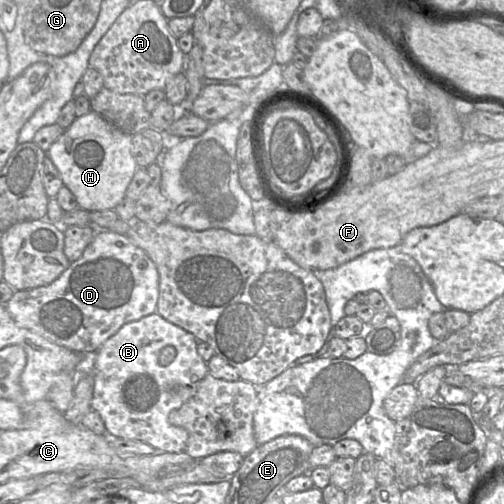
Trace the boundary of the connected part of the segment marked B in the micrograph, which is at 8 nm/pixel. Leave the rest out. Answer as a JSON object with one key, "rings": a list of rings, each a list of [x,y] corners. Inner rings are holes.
{"rings":[[[157,312],[123,325],[110,337],[96,351],[92,372],[94,388],[91,409],[100,415],[106,433],[109,436],[145,442],[156,452],[185,452],[188,432],[182,427],[172,425],[168,416],[195,394],[198,384],[209,373],[207,363],[198,354],[197,345],[198,340],[192,333],[167,321]],[[166,346],[176,349],[176,357],[169,365],[161,366],[159,355]]]}

